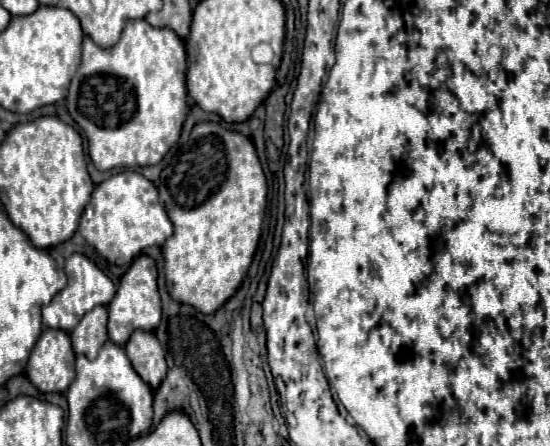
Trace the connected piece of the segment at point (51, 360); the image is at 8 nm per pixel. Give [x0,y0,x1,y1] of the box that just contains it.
[25,328,75,394]

